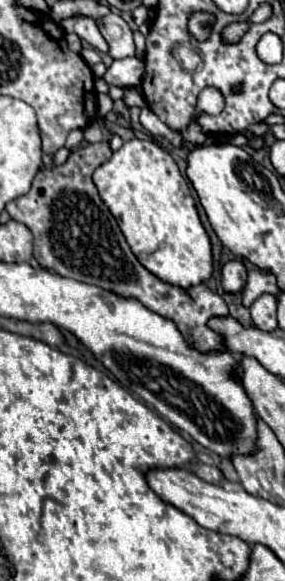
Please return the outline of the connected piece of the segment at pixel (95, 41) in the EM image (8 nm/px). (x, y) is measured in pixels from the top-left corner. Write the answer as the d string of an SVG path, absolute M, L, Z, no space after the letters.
M71 17L61 23L65 33L77 33L81 39L85 39L93 49L101 53L109 53L109 45L105 45L105 39L101 37L95 21L91 17Z

